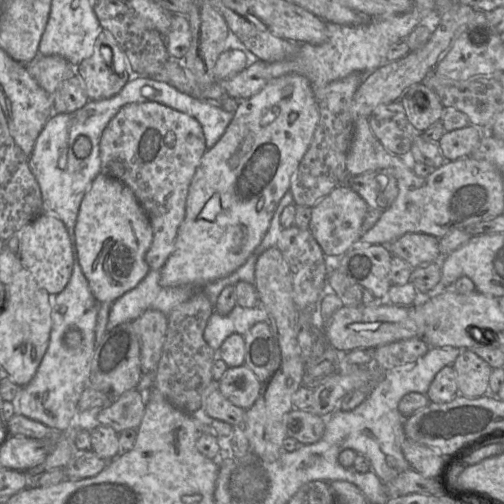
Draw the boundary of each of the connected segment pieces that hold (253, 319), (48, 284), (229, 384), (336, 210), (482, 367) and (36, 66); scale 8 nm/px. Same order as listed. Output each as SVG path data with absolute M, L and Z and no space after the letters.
M236 304L226 315L219 314L217 311L211 314L203 338L217 352L229 335L233 333L244 335L253 325L262 321L268 321L268 315L261 305L247 308Z
M41 213L33 221L15 233L17 236L18 257L22 265L30 272L37 284L50 295L57 295L68 284L73 270L73 251L69 234L64 223L51 213Z
M247 366L228 367L218 383L222 395L233 405L249 409L257 400L262 384Z
M339 184L312 208L308 229L328 259L338 259L362 236L362 224L370 210L365 200L346 184Z
M471 350L462 351L453 363L458 394L478 398L489 392L492 368Z
M39 52L26 69L54 95L61 83L75 75L75 66L58 55L43 56Z

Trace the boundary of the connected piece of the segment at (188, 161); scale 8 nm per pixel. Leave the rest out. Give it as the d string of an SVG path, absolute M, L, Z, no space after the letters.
M157 102L125 105L102 133L101 172L119 180L133 192L152 226L152 242L145 255L150 269L160 270L174 249L178 228L185 216L188 188L206 150L202 127L195 118Z

